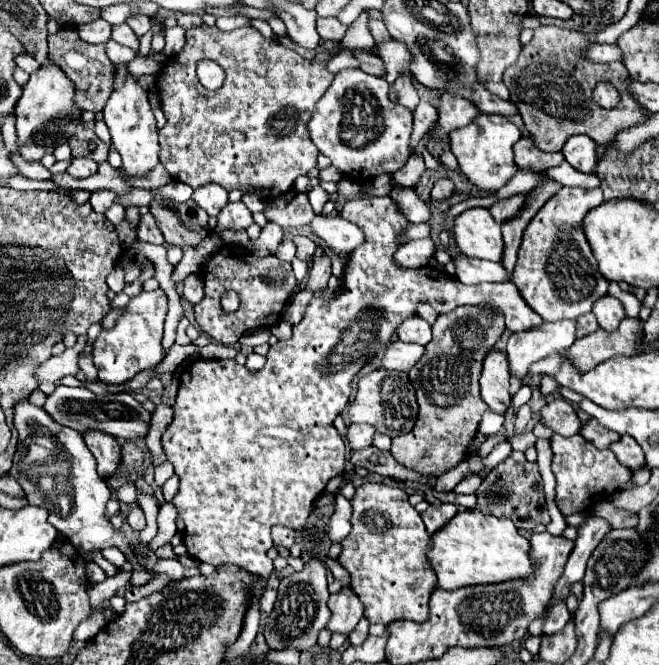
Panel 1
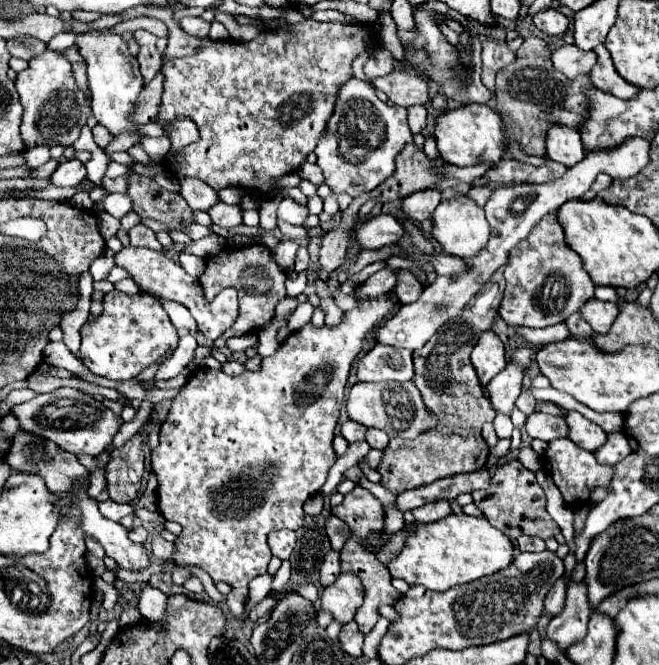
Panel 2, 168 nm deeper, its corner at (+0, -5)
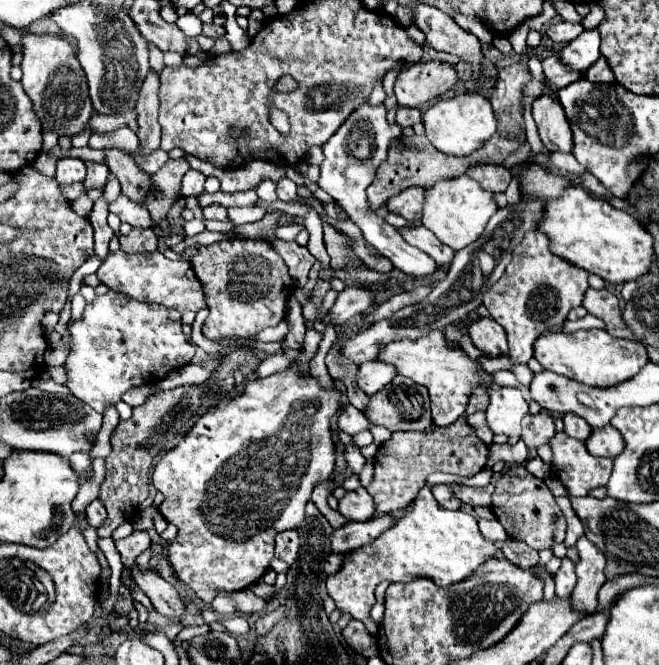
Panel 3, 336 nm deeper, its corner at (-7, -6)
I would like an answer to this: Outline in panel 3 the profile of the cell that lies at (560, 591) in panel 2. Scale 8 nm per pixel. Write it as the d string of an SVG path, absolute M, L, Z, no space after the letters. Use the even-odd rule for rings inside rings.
M563 557L561 559L561 567L555 573L555 593L557 597L571 597L571 591L575 587L575 565Z

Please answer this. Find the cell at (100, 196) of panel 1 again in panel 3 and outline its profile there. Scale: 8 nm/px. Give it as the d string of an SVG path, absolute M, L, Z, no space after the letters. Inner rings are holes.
M157 149L157 151L153 151L149 157L135 157L135 163L137 163L145 173L153 175L153 173L157 173L157 171L167 163L167 159L169 159L169 155L167 155L165 151L161 151L161 149Z

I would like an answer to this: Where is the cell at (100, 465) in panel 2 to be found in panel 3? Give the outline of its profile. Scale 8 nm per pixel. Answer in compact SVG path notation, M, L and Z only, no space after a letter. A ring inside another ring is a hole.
M95 499L95 501L87 507L87 521L89 521L89 525L97 529L97 527L101 527L101 525L103 525L105 517L107 517L107 513L105 513L103 503L101 503L99 499Z

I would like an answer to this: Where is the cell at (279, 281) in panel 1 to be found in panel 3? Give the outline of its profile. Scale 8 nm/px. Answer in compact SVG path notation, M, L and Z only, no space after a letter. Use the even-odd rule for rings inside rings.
M223 239L213 245L201 245L191 257L193 271L205 289L209 317L203 323L203 335L211 341L221 337L251 337L265 327L283 321L285 305L293 291L293 279L287 265L269 241L261 239Z

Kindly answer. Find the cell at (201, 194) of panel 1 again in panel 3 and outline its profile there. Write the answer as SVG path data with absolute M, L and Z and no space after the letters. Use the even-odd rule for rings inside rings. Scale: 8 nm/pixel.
M189 169L183 175L183 187L181 187L181 195L189 197L189 195L201 195L203 193L203 183L205 183L205 175L199 171Z

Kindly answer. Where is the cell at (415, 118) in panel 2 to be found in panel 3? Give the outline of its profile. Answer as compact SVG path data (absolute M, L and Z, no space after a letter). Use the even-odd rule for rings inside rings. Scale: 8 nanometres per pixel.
M399 107L397 109L397 115L395 115L395 121L397 121L397 125L411 127L411 125L415 125L415 123L421 121L421 109L415 109L415 107Z

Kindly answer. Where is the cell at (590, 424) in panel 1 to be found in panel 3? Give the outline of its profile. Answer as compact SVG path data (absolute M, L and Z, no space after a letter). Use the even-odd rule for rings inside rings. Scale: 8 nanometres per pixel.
M565 413L563 415L563 423L565 423L565 433L569 437L579 439L579 441L585 441L589 437L591 427L587 425L587 421L583 421L581 417L577 417L575 413Z

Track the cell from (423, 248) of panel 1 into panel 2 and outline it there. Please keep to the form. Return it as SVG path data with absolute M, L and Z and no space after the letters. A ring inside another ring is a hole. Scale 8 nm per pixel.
M384 268L376 274L372 274L362 286L360 286L360 294L368 294L368 296L378 296L382 292L392 292L396 288L398 282L398 270L396 268Z

